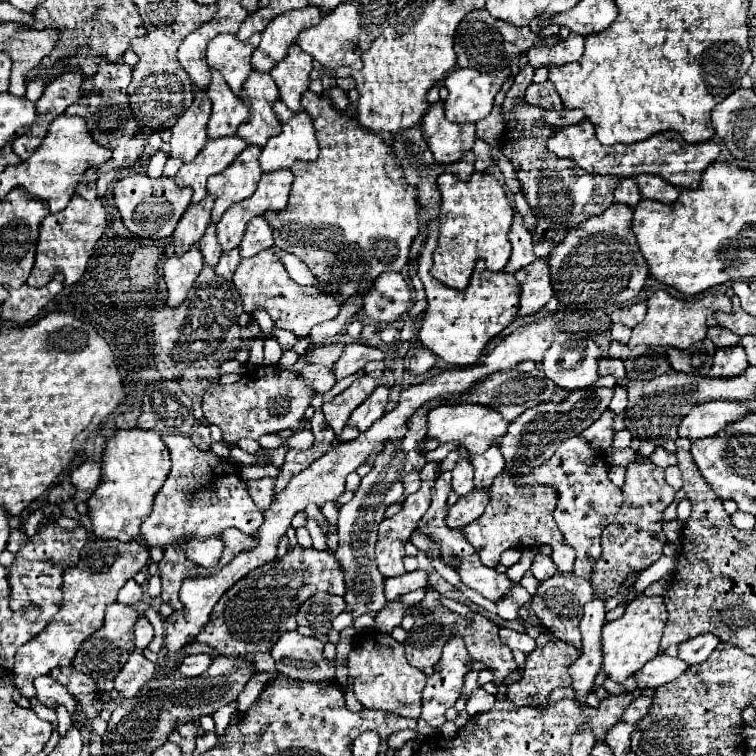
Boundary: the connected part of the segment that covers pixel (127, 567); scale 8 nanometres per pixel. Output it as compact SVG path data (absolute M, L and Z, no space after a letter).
M89 540L81 550L79 564L63 572L63 602L59 612L51 618L41 634L23 644L15 654L15 686L25 698L35 696L33 680L49 674L55 666L69 666L79 650L81 642L103 626L107 604L113 604L123 584L133 578L149 560L149 550L139 542L117 542L117 540Z

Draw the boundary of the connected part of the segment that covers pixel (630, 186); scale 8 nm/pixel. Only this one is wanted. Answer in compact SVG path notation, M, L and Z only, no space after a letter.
M621 178L619 186L615 188L615 202L635 206L639 200L641 200L641 194L639 194L635 180L633 178Z

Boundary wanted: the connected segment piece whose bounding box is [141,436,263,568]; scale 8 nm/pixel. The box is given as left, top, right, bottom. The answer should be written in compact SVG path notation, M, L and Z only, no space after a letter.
M167 436L167 446L171 452L171 472L155 496L153 512L141 524L141 536L147 540L149 548L157 546L161 550L185 538L181 550L187 560L203 568L213 568L223 552L223 530L237 528L245 534L255 534L263 524L263 512L251 500L247 480L237 466L219 460L211 450L199 450L189 438Z

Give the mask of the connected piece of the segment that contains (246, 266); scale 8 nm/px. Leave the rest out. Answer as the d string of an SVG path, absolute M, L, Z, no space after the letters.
M271 250L259 252L257 256L251 256L251 258L243 258L233 274L233 284L243 298L245 312L251 314L255 306L261 306L263 310L267 310L267 314L271 316L277 328L289 330L297 338L307 338L315 324L333 320L341 310L341 306L333 298L323 296L317 288L299 286L297 282L293 282L285 266L281 264L281 260Z

